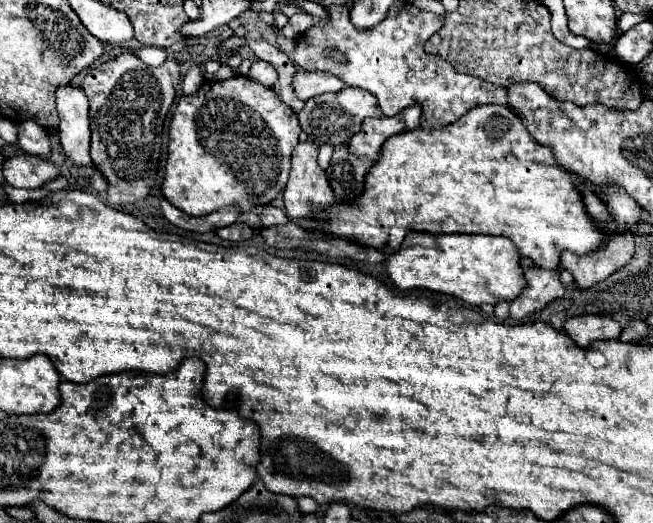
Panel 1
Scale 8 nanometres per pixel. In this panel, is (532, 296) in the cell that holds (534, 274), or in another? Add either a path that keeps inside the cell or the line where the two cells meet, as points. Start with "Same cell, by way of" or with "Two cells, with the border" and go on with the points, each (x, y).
Same cell, by way of (537, 291)

